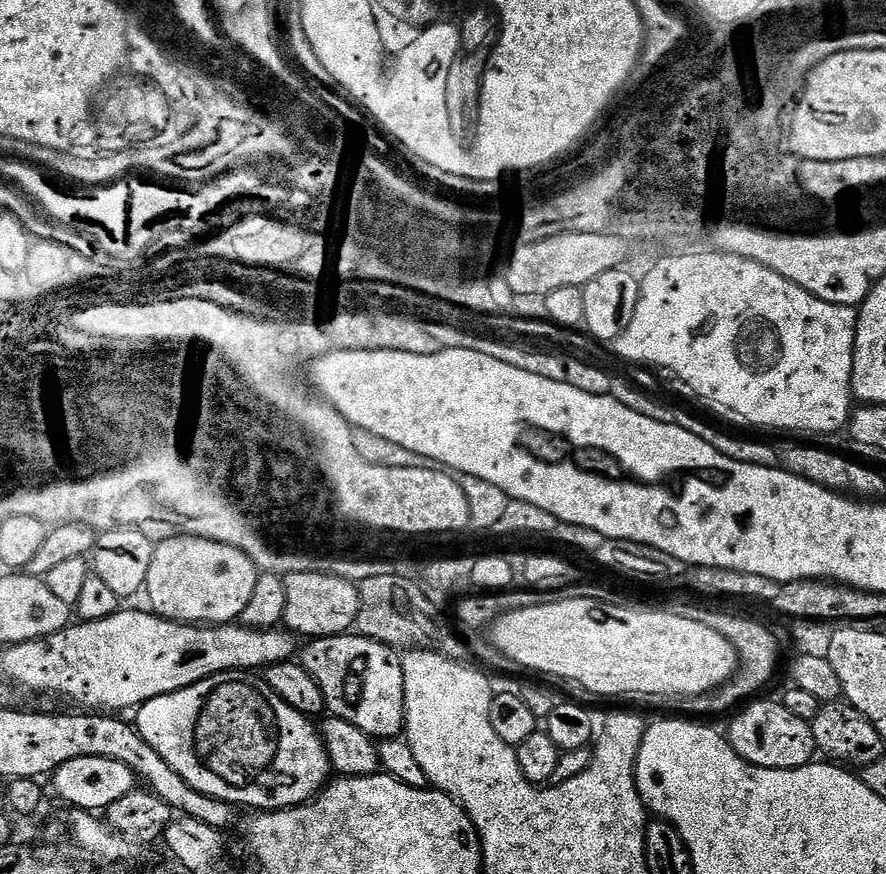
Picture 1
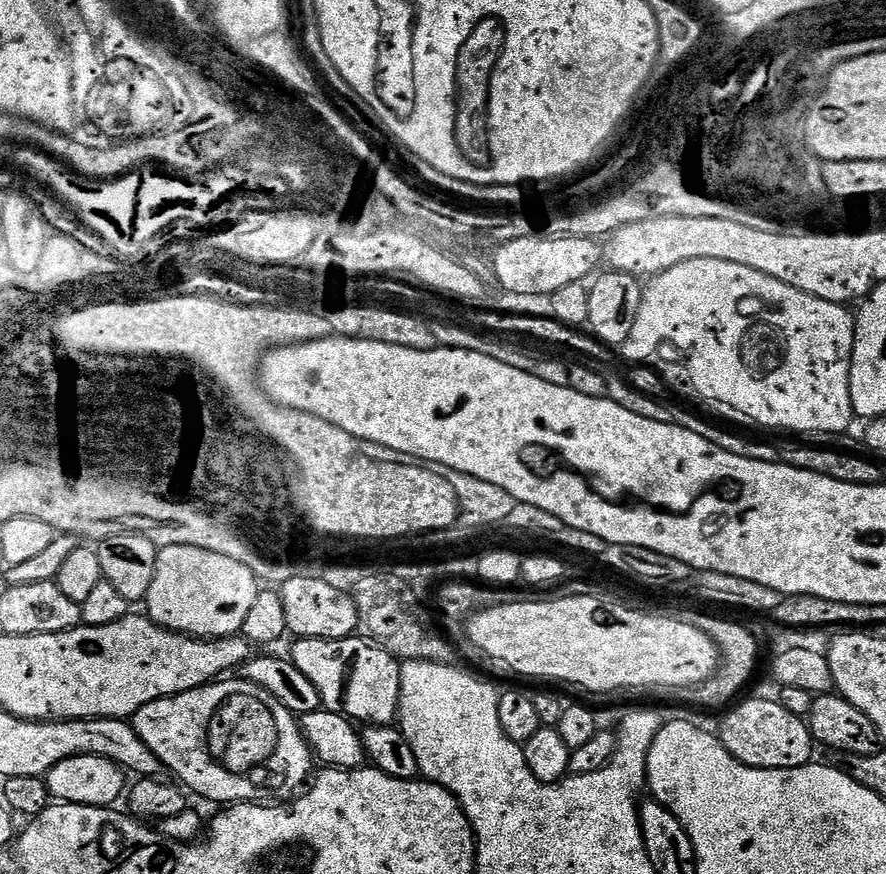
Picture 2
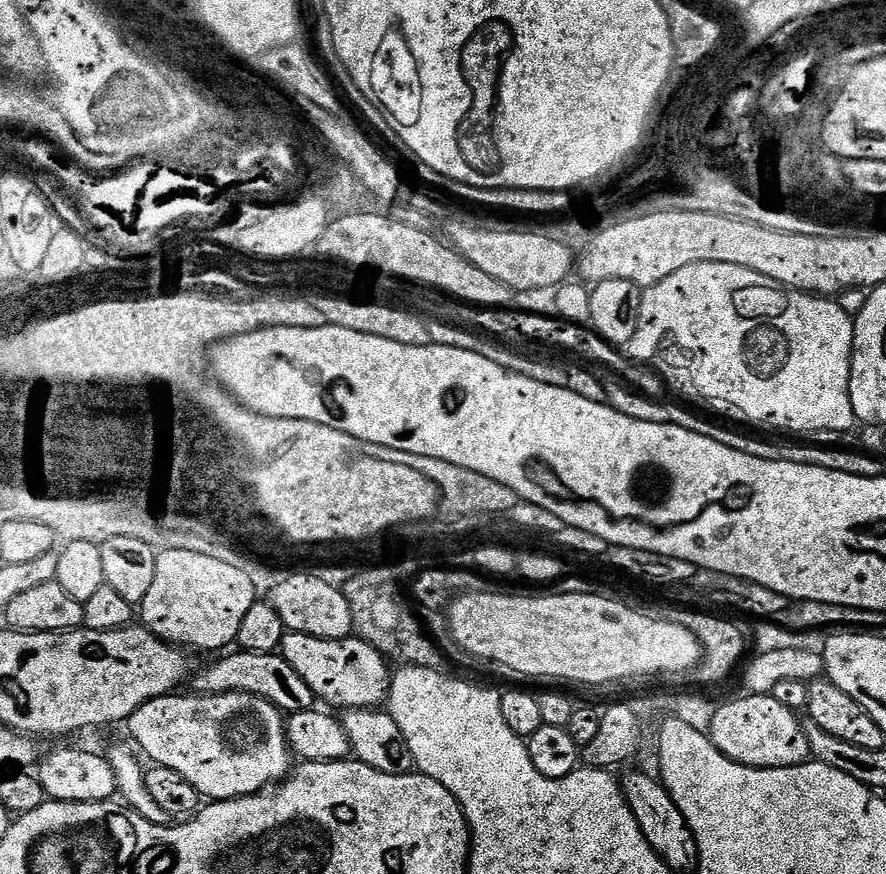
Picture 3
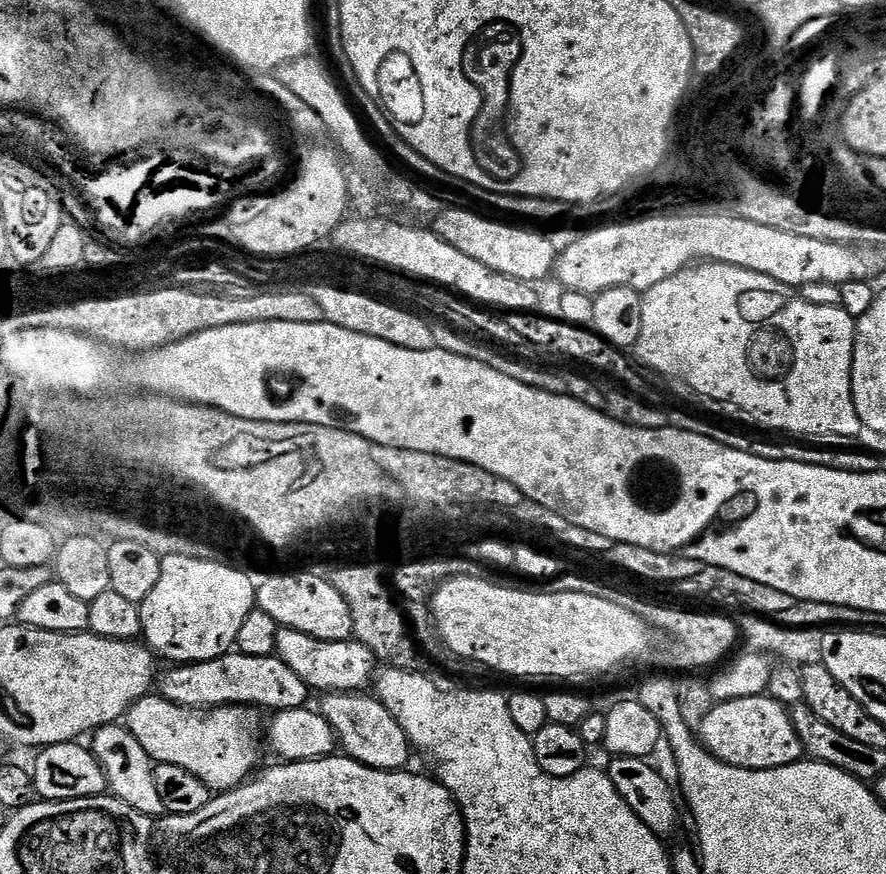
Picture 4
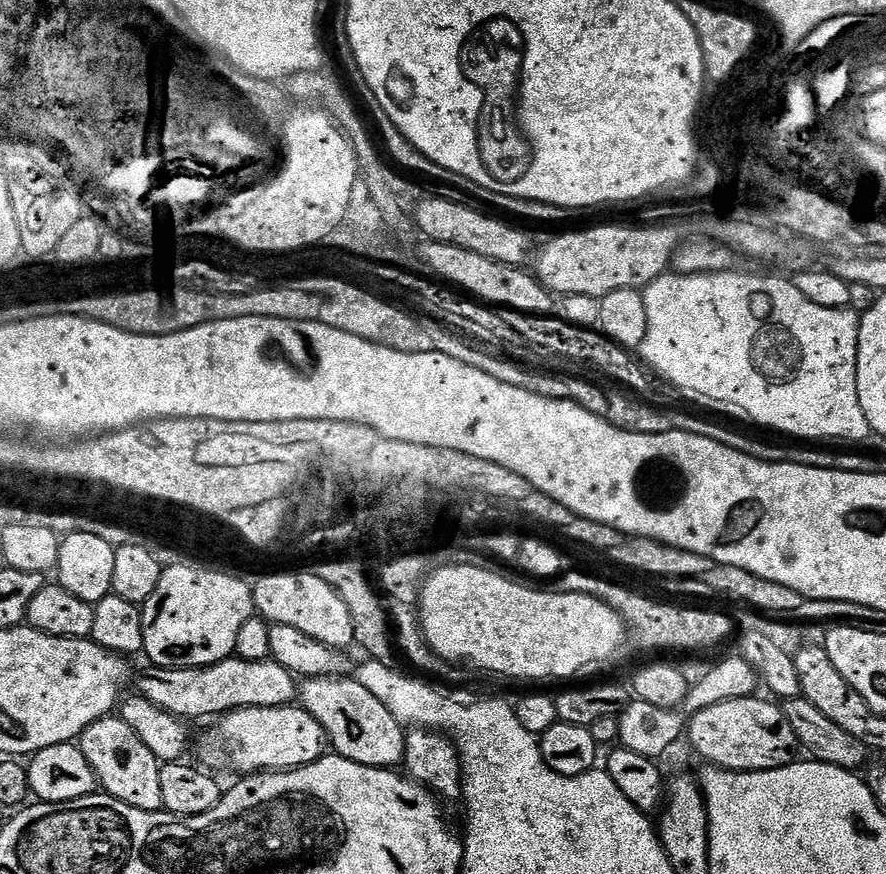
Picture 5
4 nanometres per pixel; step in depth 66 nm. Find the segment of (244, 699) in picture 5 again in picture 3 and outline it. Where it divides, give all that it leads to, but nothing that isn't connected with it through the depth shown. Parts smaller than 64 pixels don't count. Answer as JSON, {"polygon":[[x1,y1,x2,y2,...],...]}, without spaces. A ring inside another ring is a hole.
{"polygon":[[239,650,233,652,233,656,221,655,219,657,221,660,217,664,202,669,196,677,193,675,191,691,205,696,223,692,254,694,258,698,266,698,266,702,270,702,285,714,311,712,317,707,316,695,310,690,310,686,306,686,306,682,302,682,302,678,298,678,294,666,290,666,290,662,286,662,283,656,271,652,266,654,254,654]]}

